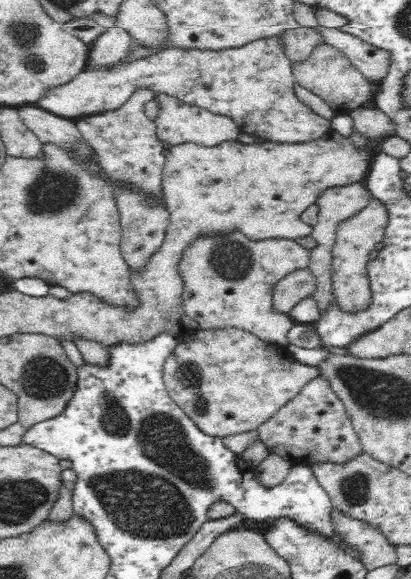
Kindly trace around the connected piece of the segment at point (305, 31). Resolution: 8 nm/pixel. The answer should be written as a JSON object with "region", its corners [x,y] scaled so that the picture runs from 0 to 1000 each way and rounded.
{"region":[[[742,45],[691,54],[684,78],[696,98],[710,107],[742,107],[771,79],[788,76],[788,64],[766,48]]]}

